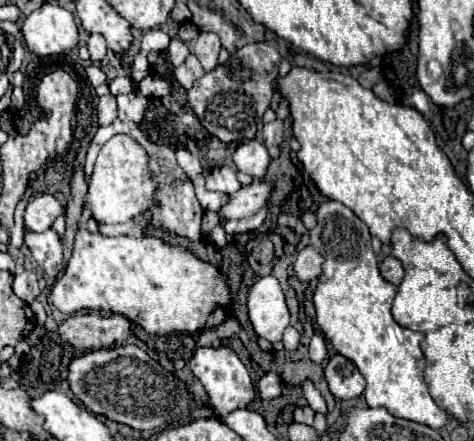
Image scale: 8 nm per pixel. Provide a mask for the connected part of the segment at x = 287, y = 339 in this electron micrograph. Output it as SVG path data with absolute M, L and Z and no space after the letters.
M289 325L283 333L282 343L285 349L289 351L295 350L295 347L299 345L299 331L295 327Z

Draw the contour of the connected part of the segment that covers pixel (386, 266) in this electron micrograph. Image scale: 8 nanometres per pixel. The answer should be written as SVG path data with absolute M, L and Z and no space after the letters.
M385 257L379 265L379 271L381 271L381 277L393 285L399 285L403 279L403 265L395 257Z

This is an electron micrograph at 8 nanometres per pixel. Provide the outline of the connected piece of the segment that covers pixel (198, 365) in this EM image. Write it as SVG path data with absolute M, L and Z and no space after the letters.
M219 347L219 349L197 349L193 359L189 361L193 375L203 383L207 395L209 395L209 407L213 409L215 415L221 419L239 409L245 407L253 397L255 397L255 387L251 383L247 367L241 363L237 353L229 347Z

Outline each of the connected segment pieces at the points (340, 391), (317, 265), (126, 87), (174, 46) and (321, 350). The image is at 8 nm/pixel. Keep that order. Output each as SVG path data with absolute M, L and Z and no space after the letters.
M339 353L329 359L325 367L325 379L329 383L331 393L341 401L355 399L365 389L365 379L359 373L359 369L355 367L355 363L351 363L349 359L345 359Z
M305 247L303 251L299 251L299 257L295 261L297 279L311 281L311 279L319 277L323 263L325 263L325 259L313 247Z
M117 77L117 79L109 81L109 89L111 89L113 95L129 93L131 91L131 81L129 81L129 77Z
M173 39L169 45L169 57L171 57L171 65L179 67L189 57L189 47L183 41Z
M321 333L313 335L311 345L309 345L309 355L315 363L321 363L327 357L327 343L325 343L325 337Z

